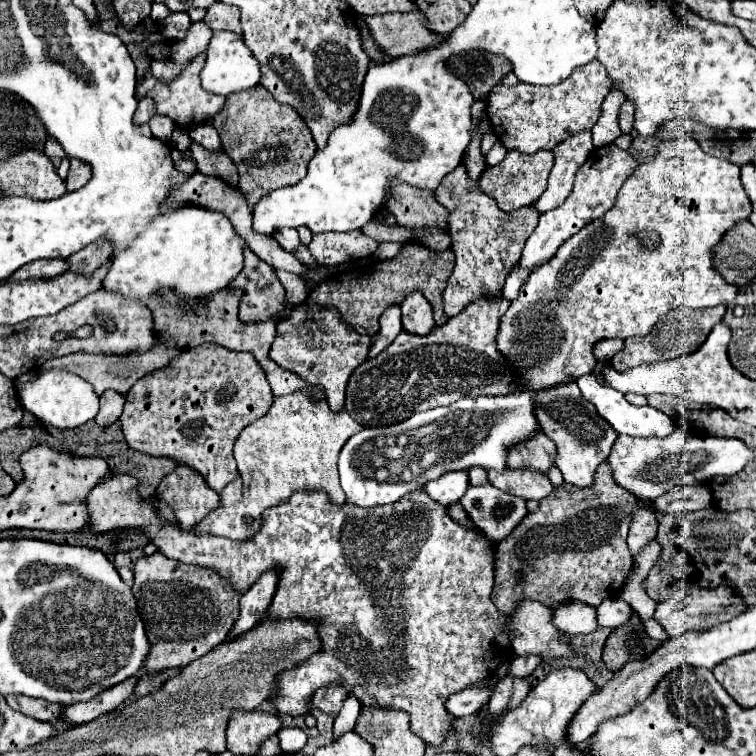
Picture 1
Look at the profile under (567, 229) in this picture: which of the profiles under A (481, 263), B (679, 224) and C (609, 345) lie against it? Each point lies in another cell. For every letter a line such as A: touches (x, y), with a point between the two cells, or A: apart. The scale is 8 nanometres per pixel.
A: touches (527, 239)
B: touches (588, 222)
C: apart

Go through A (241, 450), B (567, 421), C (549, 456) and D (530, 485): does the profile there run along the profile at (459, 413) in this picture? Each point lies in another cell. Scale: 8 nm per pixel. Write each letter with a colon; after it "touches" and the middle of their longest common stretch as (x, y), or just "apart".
A: touches (337, 464)
B: touches (535, 413)
C: touches (519, 445)
D: touches (497, 470)

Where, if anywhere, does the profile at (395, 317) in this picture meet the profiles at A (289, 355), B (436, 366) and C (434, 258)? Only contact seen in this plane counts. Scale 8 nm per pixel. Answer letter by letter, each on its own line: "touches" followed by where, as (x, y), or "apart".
A: touches (369, 349)
B: touches (386, 346)
C: touches (381, 315)

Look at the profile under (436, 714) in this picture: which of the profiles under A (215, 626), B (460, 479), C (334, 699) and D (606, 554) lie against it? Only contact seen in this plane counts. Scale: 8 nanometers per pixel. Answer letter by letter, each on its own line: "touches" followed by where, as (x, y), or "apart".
A: touches (202, 566)
B: touches (433, 499)
C: touches (330, 685)
D: touches (492, 590)

